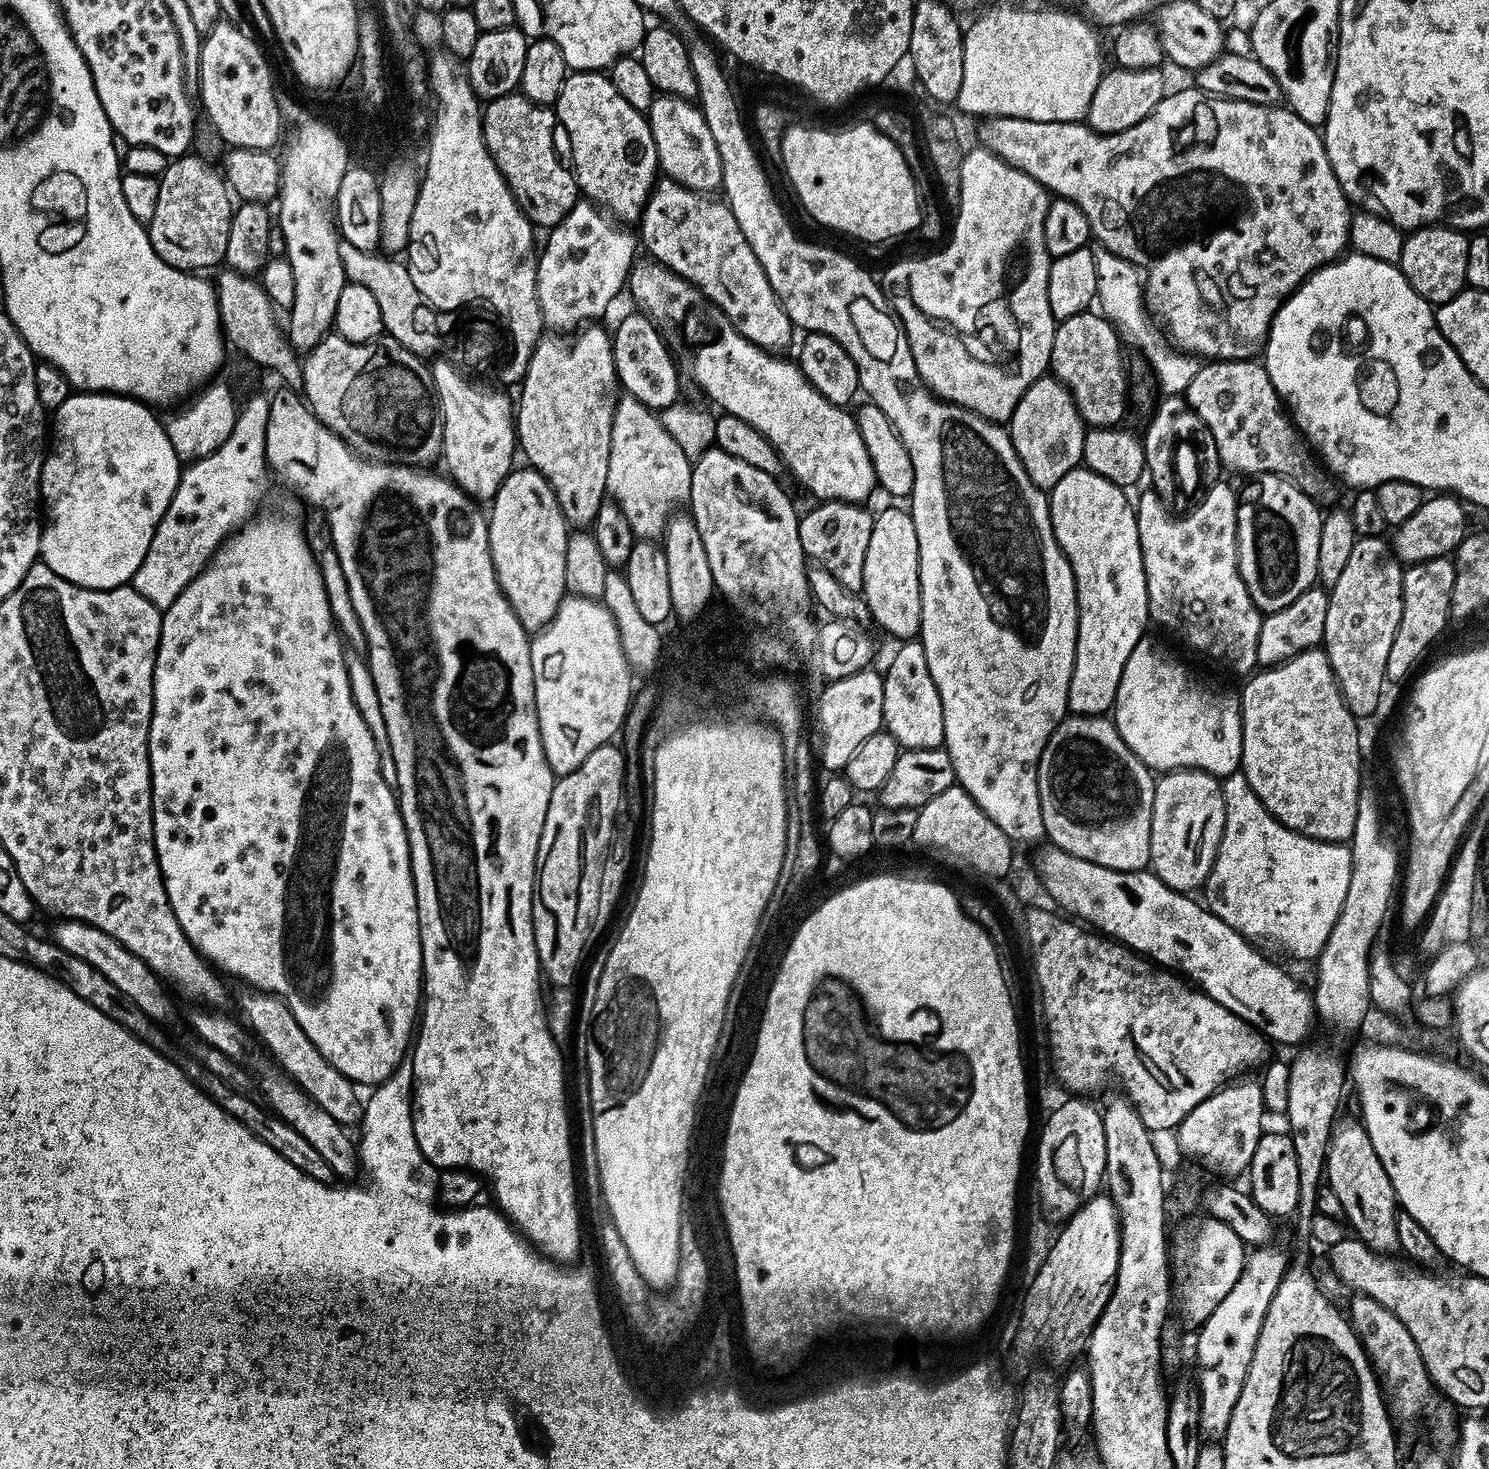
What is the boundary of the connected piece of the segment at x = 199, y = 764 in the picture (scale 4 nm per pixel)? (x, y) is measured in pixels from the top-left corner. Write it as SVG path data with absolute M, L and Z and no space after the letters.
M261 511L261 512L260 512L260 513L259 513L259 514L257 514L257 515L255 515L255 516L253 516L253 517L252 517L252 519L251 519L251 520L247 520L247 522L246 522L246 523L245 523L245 524L244 524L244 525L243 525L243 526L242 526L242 527L240 527L240 528L237 528L237 529L236 529L236 531L235 531L235 532L233 532L233 533L232 533L232 535L231 535L231 536L229 536L229 537L228 537L228 539L227 539L227 540L225 540L225 541L224 541L224 543L223 543L223 544L221 544L221 545L220 545L220 549L218 549L218 550L217 550L217 552L216 552L216 553L215 553L215 554L214 554L214 555L213 555L213 556L212 556L212 562L211 562L211 564L209 564L209 565L208 565L208 567L206 567L206 568L204 568L204 569L203 569L203 570L202 570L202 571L200 571L200 573L199 573L199 574L198 574L198 578L194 578L194 582L190 582L190 586L186 586L186 590L182 590L182 594L178 594L178 598L174 598L174 602L170 602L170 606L169 606L169 607L168 607L168 608L165 608L165 609L163 609L163 612L162 612L162 615L161 615L161 617L160 617L160 641L159 641L159 642L158 642L158 654L157 654L157 655L156 655L156 665L155 665L155 666L154 666L154 686L153 686L153 687L152 687L152 721L151 721L151 722L150 722L150 734L149 734L149 735L148 735L148 753L149 753L149 754L150 754L150 774L151 774L151 775L152 775L152 833L153 833L153 834L154 834L154 846L155 846L155 847L156 847L156 857L157 857L157 858L158 858L158 866L159 866L159 867L160 867L160 869L161 869L161 870L162 870L162 878L163 878L163 879L164 879L164 885L165 885L165 886L166 886L166 898L167 898L167 899L168 899L168 901L169 901L169 902L170 902L170 906L171 906L171 907L172 907L172 909L173 909L173 910L174 910L174 918L178 918L178 926L182 926L182 930L183 930L183 931L184 931L184 933L185 933L185 934L186 934L186 938L187 938L187 939L188 939L188 940L189 940L189 941L190 941L190 943L192 943L192 944L193 944L193 946L194 946L194 947L195 947L195 948L197 948L197 949L198 949L198 950L199 950L199 951L200 951L200 955L201 955L201 956L203 956L203 957L204 957L204 959L205 959L205 960L207 960L207 961L208 961L208 963L209 963L209 964L211 964L211 965L213 965L213 966L215 966L215 967L216 967L216 968L217 968L217 969L219 969L219 971L220 971L220 972L221 972L221 973L224 973L224 974L227 974L227 972L229 972L229 974L230 974L230 975L232 975L232 976L237 976L237 978L238 978L238 979L240 979L240 980L244 980L244 981L240 981L240 982L243 982L243 983L244 983L244 984L245 984L245 985L247 985L247 987L249 987L249 988L258 988L258 989L260 989L260 991L261 991L261 992L273 992L273 994L275 994L275 995L276 995L276 996L279 996L279 997L280 997L280 999L282 999L282 1000L284 1000L284 1001L285 1001L285 1002L286 1002L286 1006L290 1006L290 1014L294 1014L294 1018L298 1018L298 1026L302 1026L302 1030L306 1030L306 1038L310 1038L310 1042L314 1042L314 1046L318 1046L318 1054L322 1054L322 1058L326 1058L326 1062L327 1062L327 1063L328 1063L328 1064L329 1064L329 1065L330 1065L330 1066L334 1066L334 1067L335 1067L335 1068L337 1068L337 1070L339 1070L339 1071L340 1071L340 1073L341 1073L341 1074L342 1074L342 1075L343 1075L343 1076L344 1076L344 1077L346 1077L346 1079L348 1079L348 1080L350 1080L350 1081L352 1081L352 1083L353 1083L353 1084L355 1084L355 1085L357 1085L357 1086L363 1086L363 1084L368 1084L368 1085L367 1085L367 1086L379 1086L379 1085L381 1085L381 1084L383 1084L383 1083L384 1083L384 1080L385 1080L385 1079L386 1079L386 1078L390 1078L390 1074L394 1074L394 1070L395 1070L395 1069L396 1069L396 1068L397 1068L397 1067L398 1067L398 1066L399 1066L399 1065L400 1065L400 1064L402 1064L402 1063L405 1063L405 1060L406 1060L406 1053L407 1053L407 1052L408 1052L408 1051L409 1051L409 1048L410 1048L410 1045L411 1045L411 1044L412 1044L412 1043L413 1043L413 1040L414 1040L414 1029L415 1029L415 1028L416 1028L416 1027L417 1027L417 1024L418 1024L418 1013L419 1013L419 1012L420 1012L420 1011L421 1011L421 1008L422 1008L422 981L423 981L423 978L424 978L424 967L423 967L423 966L422 966L422 942L421 942L421 941L420 941L420 927L419 927L419 926L418 926L418 898L417 898L417 897L416 897L416 895L415 895L415 894L414 894L414 878L413 878L413 877L412 877L412 871L411 871L411 870L410 870L410 846L409 846L409 845L408 845L408 839L407 839L407 838L406 838L406 826L405 826L405 825L404 825L404 823L403 823L403 822L402 822L402 814L401 814L401 813L400 813L400 801L399 801L399 799L398 799L398 797L397 797L397 795L396 795L396 793L395 793L395 791L394 791L394 788L393 788L393 785L392 785L392 784L388 784L388 783L387 783L387 782L385 782L385 781L383 781L383 779L382 779L382 772L381 772L381 770L380 770L380 767L379 767L379 766L378 766L378 748L377 748L377 747L376 747L376 746L374 746L374 736L373 736L373 735L372 735L372 734L370 734L370 726L366 726L366 722L362 722L362 714L358 714L358 706L354 706L354 696L353 696L353 695L352 695L352 694L350 694L350 680L349 680L349 678L348 678L348 675L347 675L347 674L346 674L346 662L345 662L345 661L344 661L344 657L345 657L345 655L346 655L346 647L345 647L345 648L344 648L344 646L343 646L343 644L342 644L342 643L341 643L341 642L340 642L340 634L339 634L339 632L338 632L338 631L337 631L337 630L336 630L336 620L335 620L335 618L334 618L334 617L332 617L332 604L331 604L331 602L330 602L330 601L328 601L328 588L327 588L327 586L326 586L326 585L324 585L324 576L323 576L323 574L322 574L322 573L320 573L320 568L319 568L319 566L318 566L318 565L316 565L316 556L315 556L315 554L314 554L314 553L312 553L312 548L311 548L311 546L310 546L310 545L308 545L308 540L307 540L307 538L306 538L306 537L304 537L304 532L303 532L303 530L302 530L302 529L300 529L300 524L299 524L299 522L298 522L298 521L296 521L296 520L291 520L291 518L290 518L290 517L288 517L288 516L279 516L279 514L278 514L278 513L276 513L276 512L264 512L264 513L263 513L263 512L264 512L264 511Z

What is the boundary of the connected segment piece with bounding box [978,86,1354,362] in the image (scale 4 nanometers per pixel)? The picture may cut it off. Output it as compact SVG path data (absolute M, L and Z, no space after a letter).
M1190 86L1181 92L1169 91L1160 99L1158 106L1154 106L1152 113L1138 122L1138 126L1130 126L1130 130L1114 134L1093 132L1084 122L1034 122L1026 118L1005 116L990 116L981 124L984 125L980 128L979 147L987 148L995 156L1002 157L1010 166L1021 168L1059 199L1074 202L1082 214L1086 214L1086 222L1090 222L1093 237L1097 241L1100 239L1099 247L1118 254L1118 258L1126 258L1126 262L1140 269L1148 315L1159 321L1168 339L1181 352L1190 356L1208 362L1259 357L1268 340L1272 319L1278 314L1281 304L1299 288L1305 278L1333 260L1340 259L1349 247L1348 231L1354 212L1348 195L1344 193L1344 188L1330 166L1330 158L1326 158L1323 135L1313 125L1302 122L1302 118L1298 118L1298 114L1294 114L1287 106L1224 99Z

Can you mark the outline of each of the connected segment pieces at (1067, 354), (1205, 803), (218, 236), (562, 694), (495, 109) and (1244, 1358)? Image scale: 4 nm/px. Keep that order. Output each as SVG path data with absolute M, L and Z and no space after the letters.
M1095 311L1079 312L1057 323L1050 372L1070 390L1088 428L1117 427L1123 421L1124 407L1129 407L1130 376L1120 344L1116 329Z
M1179 768L1176 772L1163 773L1156 781L1154 810L1150 822L1150 865L1162 883L1176 892L1195 893L1204 883L1214 866L1218 846L1222 842L1226 822L1224 786L1217 777L1203 772L1200 768Z
M185 154L175 157L175 159L173 159L171 163L169 163L165 171L158 177L160 182L160 185L158 186L158 207L154 210L154 218L146 226L148 230L148 237L150 238L150 242L154 246L154 250L158 254L158 258L162 258L162 262L166 262L167 264L169 264L170 266L174 266L175 268L180 268L184 272L199 273L201 270L208 270L204 268L212 268L215 266L215 264L218 264L217 266L220 266L225 263L224 255L226 254L226 244L229 241L230 224L234 211L234 200L233 197L230 195L229 185L225 181L221 169L217 167L217 165L215 168L215 166L212 164L215 163L209 162L207 159L205 159L205 157L199 154Z
M571 594L565 595L552 621L531 637L530 666L534 670L534 702L538 730L542 734L542 750L553 777L559 778L578 770L598 746L615 741L621 735L634 695L634 673L628 667L626 654L622 654L618 626L610 610L600 600Z
M519 91L506 94L502 98L494 98L487 101L482 108L482 119L484 121L484 141L498 166L500 173L506 178L518 206L526 214L526 218L533 225L551 230L570 210L576 205L578 189L576 177L567 163L560 161L556 153L556 132L558 136L558 121L556 113L551 107L536 104L530 98L526 98Z
M1275 1243L1253 1247L1244 1257L1244 1269L1234 1282L1230 1294L1214 1306L1210 1318L1199 1325L1196 1336L1196 1364L1200 1367L1198 1391L1200 1394L1200 1430L1205 1437L1220 1438L1228 1428L1230 1414L1238 1406L1238 1394L1246 1382L1250 1362L1254 1358L1254 1346L1258 1346L1258 1334L1266 1322L1266 1312L1278 1286L1288 1272L1290 1262Z

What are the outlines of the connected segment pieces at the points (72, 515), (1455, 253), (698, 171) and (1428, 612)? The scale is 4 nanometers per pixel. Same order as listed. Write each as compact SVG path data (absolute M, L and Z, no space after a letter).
M79 390L54 409L50 447L40 475L40 498L46 517L40 533L40 560L58 578L66 578L66 582L79 588L110 590L125 587L138 566L142 566L154 530L158 530L158 522L162 522L162 514L166 514L166 506L174 498L182 471L180 456L170 446L165 421L152 412L155 411L149 405L133 396Z
M1433 226L1409 231L1404 237L1402 254L1398 261L1400 272L1426 298L1428 303L1439 306L1450 302L1466 287L1466 250L1469 237L1459 228Z
M667 94L657 95L647 110L650 134L656 147L656 162L659 171L669 180L676 180L695 192L712 194L720 188L722 182L722 158L718 158L718 146L714 146L714 138L710 135L710 126L706 126L706 118L699 107L691 100L683 100L680 96Z
M1447 556L1430 558L1426 562L1409 564L1402 578L1402 622L1398 622L1398 634L1390 646L1390 658L1386 658L1386 677L1400 680L1420 659L1424 651L1439 638L1452 616L1452 591L1454 590L1455 563Z

